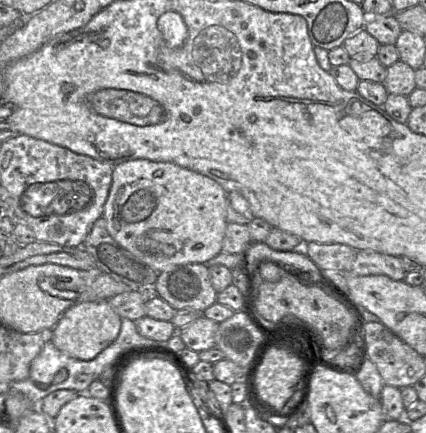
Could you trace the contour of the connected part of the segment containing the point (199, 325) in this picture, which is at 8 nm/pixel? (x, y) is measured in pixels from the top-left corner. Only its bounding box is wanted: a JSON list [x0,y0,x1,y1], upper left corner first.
[178,314,218,352]

